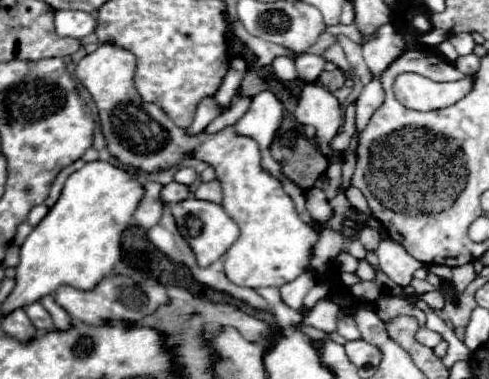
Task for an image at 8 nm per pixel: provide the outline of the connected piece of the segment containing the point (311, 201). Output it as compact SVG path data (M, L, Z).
M312 188L308 194L306 194L306 208L310 212L310 216L316 220L316 222L324 222L330 218L332 210L328 206L328 200L324 196L324 190L320 188Z

